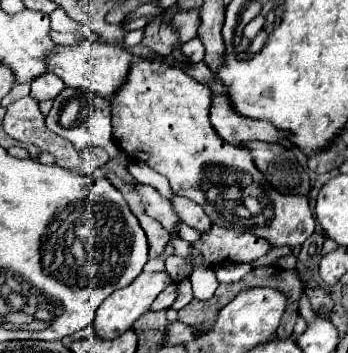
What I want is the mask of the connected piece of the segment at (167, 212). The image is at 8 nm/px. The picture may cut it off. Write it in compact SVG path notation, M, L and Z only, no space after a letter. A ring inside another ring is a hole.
M136 185L138 195L142 197L142 203L146 207L146 213L150 217L154 217L170 235L178 237L178 223L180 217L176 215L176 211L172 209L172 203L168 199L164 199L154 187L148 185Z

